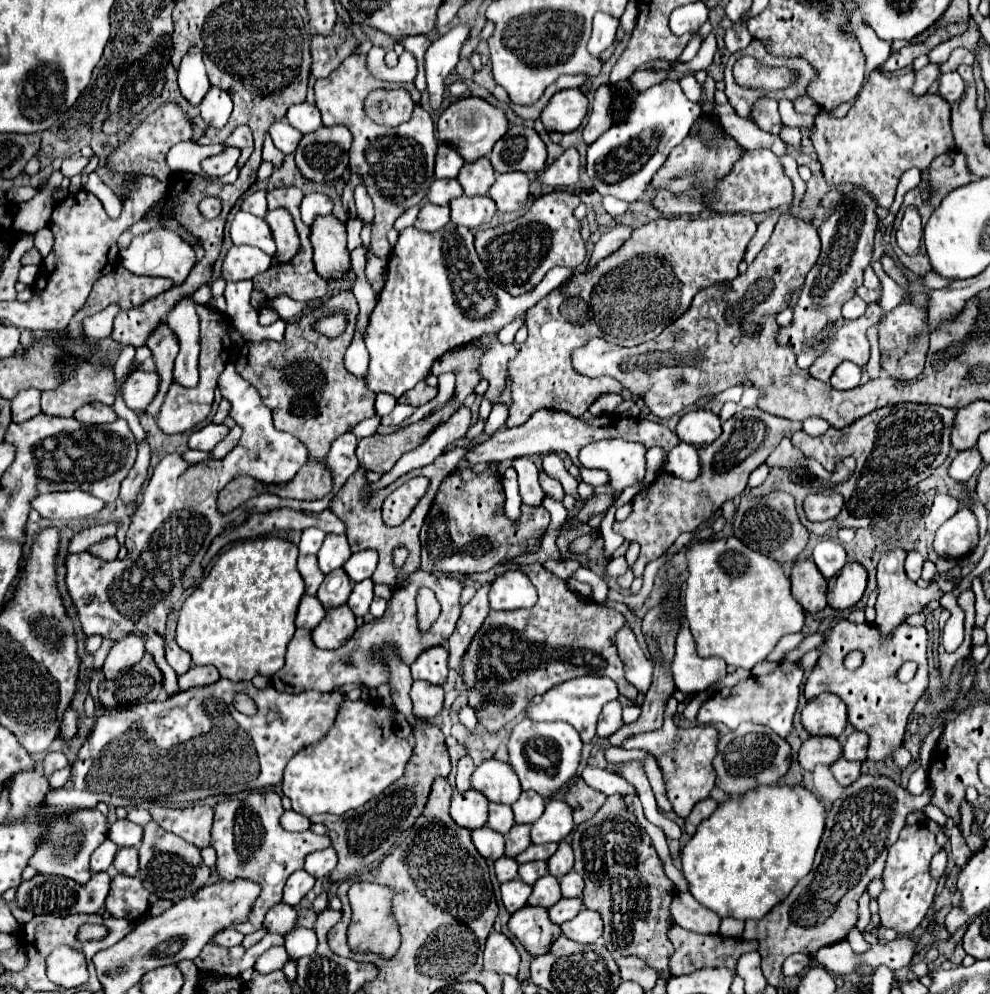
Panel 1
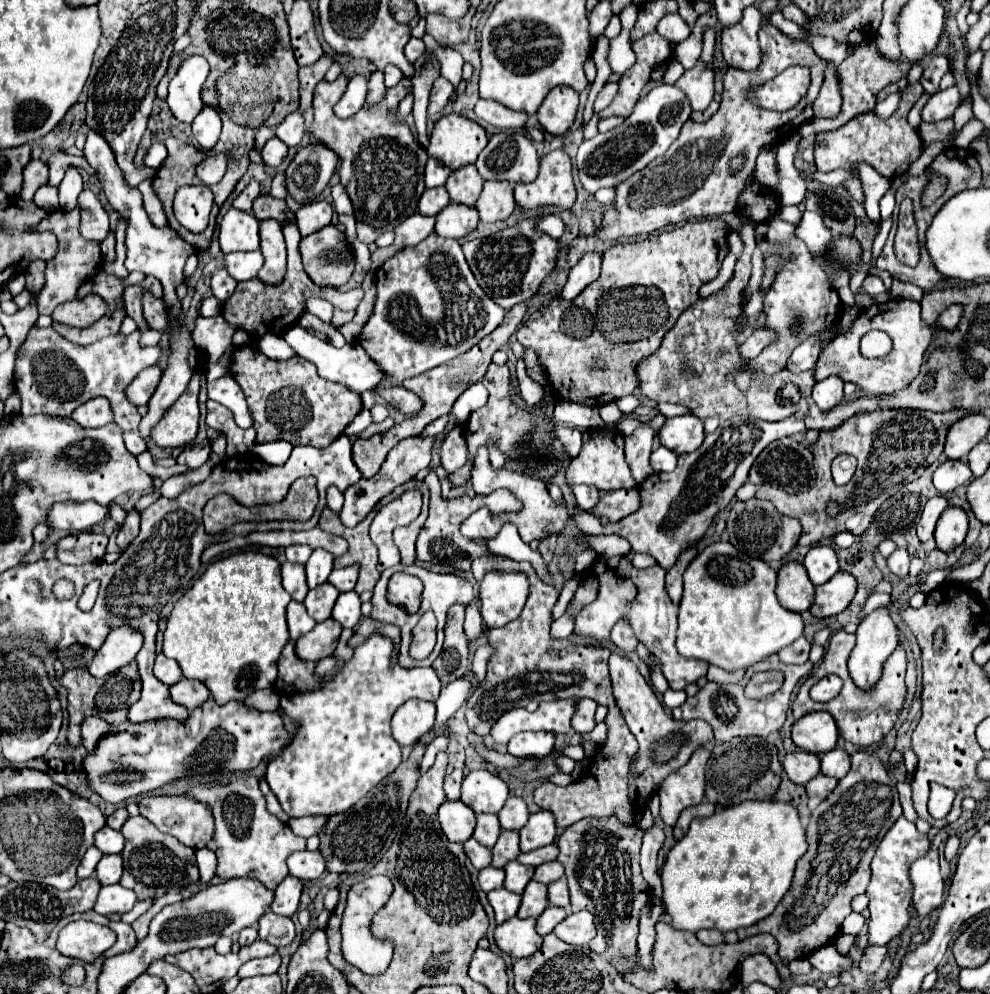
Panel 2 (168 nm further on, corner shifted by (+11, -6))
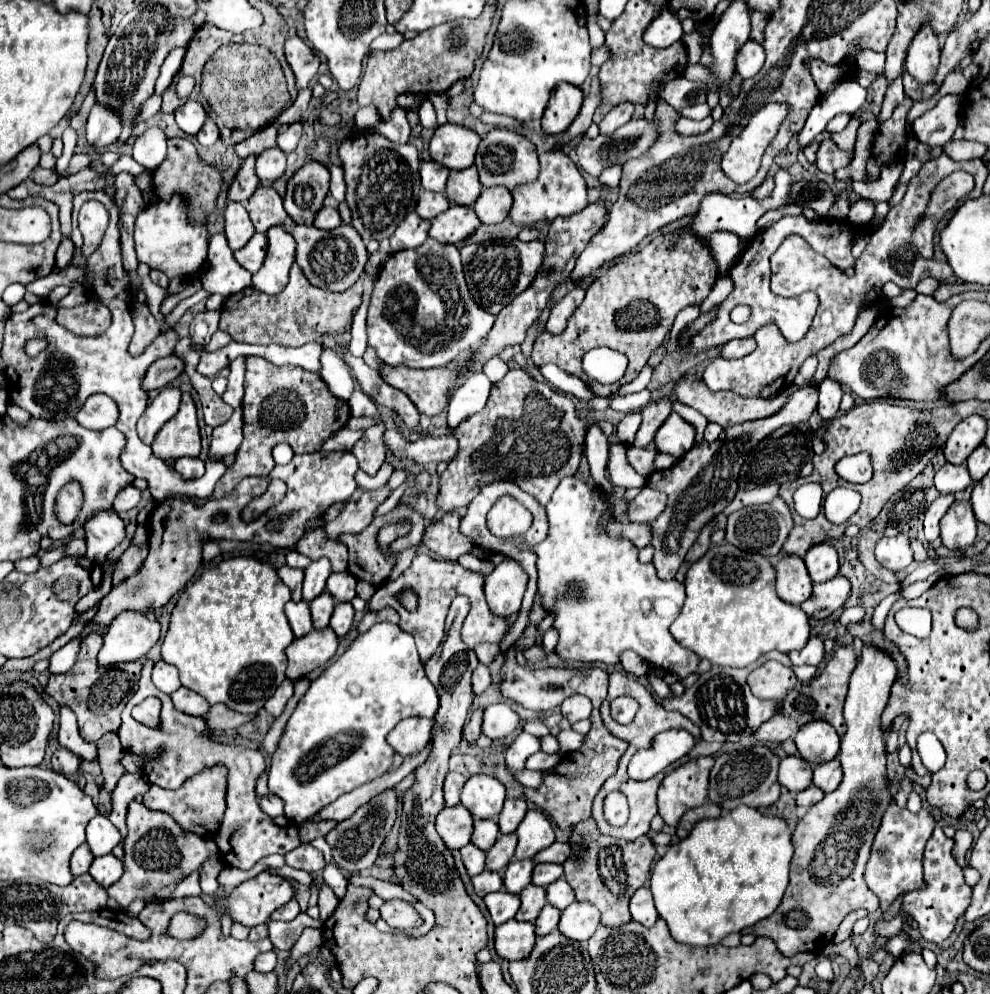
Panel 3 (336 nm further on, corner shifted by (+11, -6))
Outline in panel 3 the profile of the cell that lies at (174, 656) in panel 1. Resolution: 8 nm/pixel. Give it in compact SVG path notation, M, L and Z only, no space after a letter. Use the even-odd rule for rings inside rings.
M159 660L153 668L153 684L165 692L165 694L173 694L175 690L181 688L181 682L179 682L179 672L177 668L173 668L171 664Z

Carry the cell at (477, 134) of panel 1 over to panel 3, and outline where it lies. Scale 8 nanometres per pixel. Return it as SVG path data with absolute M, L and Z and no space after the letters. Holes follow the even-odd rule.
M447 122L435 130L429 152L441 166L449 170L463 170L473 164L479 142L481 138L473 130Z

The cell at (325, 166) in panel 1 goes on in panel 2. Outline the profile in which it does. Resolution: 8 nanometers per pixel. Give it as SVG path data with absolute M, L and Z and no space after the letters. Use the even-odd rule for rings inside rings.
M307 144L297 150L287 166L287 190L299 202L305 204L317 198L329 184L337 166L337 156L323 144Z

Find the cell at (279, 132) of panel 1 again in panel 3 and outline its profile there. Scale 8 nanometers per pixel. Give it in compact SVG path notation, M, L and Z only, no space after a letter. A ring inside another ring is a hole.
M275 146L257 156L255 174L261 182L275 182L285 174L285 168L287 168L285 154Z

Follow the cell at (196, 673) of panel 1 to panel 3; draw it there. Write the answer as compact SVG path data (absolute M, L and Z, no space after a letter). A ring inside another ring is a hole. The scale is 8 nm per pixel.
M181 686L177 692L171 694L173 706L189 716L207 716L209 704L205 704L203 696L197 696L197 692L189 692L189 688Z

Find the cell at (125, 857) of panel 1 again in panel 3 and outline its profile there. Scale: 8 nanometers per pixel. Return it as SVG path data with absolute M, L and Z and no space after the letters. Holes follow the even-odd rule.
M105 854L105 856L99 856L93 860L91 868L89 868L89 874L93 876L93 880L103 886L103 888L109 888L111 884L115 884L121 874L123 874L123 862L119 858L115 858L113 854Z

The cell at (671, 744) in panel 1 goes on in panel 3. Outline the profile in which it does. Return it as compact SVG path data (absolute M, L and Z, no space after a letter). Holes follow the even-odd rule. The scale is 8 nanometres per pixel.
M697 758L663 778L657 794L657 804L659 814L667 826L677 826L679 818L687 810L705 802L711 766L713 758Z

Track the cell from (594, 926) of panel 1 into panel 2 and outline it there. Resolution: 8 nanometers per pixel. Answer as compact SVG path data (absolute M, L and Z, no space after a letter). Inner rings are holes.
M577 912L567 916L555 928L555 936L573 946L587 946L595 936L593 916L589 912Z

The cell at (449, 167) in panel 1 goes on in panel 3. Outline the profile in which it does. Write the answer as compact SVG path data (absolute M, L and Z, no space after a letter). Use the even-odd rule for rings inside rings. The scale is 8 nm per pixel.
M431 160L431 162L423 162L421 164L419 174L421 174L421 186L425 190L445 192L445 182L447 182L447 176L449 176L447 168L443 168L441 164Z

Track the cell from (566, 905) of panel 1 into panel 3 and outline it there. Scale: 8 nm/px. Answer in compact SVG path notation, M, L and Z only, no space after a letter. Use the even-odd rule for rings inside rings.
M545 904L545 906L543 906L543 912L541 912L541 914L537 916L537 920L535 920L535 934L537 934L537 936L545 936L545 934L549 934L553 928L557 928L559 914L561 914L561 910L553 908L551 904Z

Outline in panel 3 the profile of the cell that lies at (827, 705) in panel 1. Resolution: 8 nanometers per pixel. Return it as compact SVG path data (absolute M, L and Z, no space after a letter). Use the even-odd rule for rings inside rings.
M823 720L805 724L805 728L797 732L795 744L801 758L805 758L809 764L829 762L839 752L839 736L835 728Z

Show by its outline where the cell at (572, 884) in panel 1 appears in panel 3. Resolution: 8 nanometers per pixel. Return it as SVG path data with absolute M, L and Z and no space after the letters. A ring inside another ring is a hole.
M565 878L555 880L553 884L547 886L547 902L559 910L563 910L565 906L569 906L575 900L575 892L569 886L569 882Z

